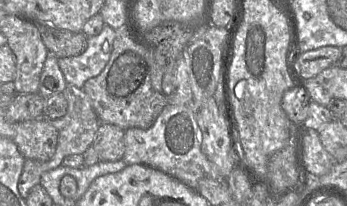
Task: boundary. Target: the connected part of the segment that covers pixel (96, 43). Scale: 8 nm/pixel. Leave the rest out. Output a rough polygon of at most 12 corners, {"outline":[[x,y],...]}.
{"outline":[[104,23],[82,54],[58,58],[66,82],[83,89],[110,59],[117,31]]}

